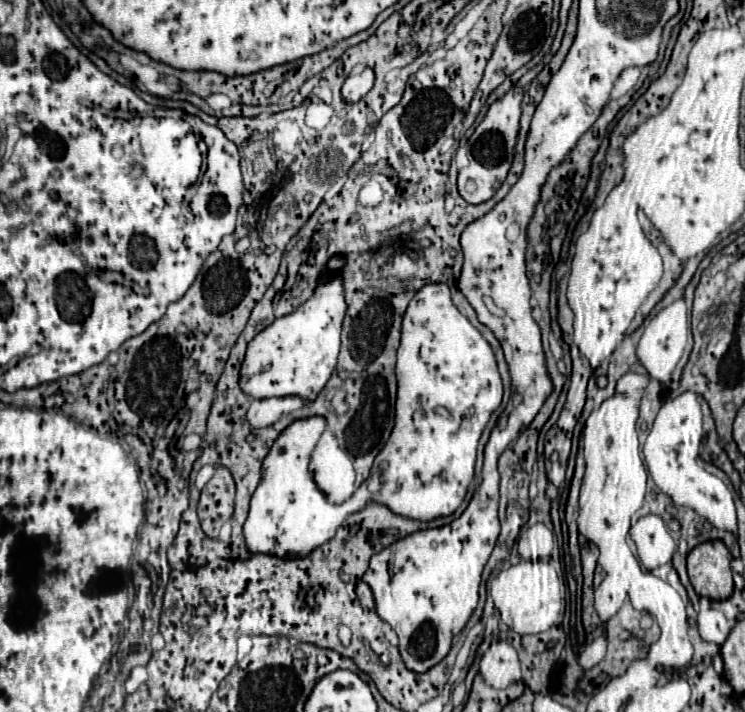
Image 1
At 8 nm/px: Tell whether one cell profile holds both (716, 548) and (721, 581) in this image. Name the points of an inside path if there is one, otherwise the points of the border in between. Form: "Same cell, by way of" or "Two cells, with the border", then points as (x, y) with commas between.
Same cell, by way of (720, 565)

